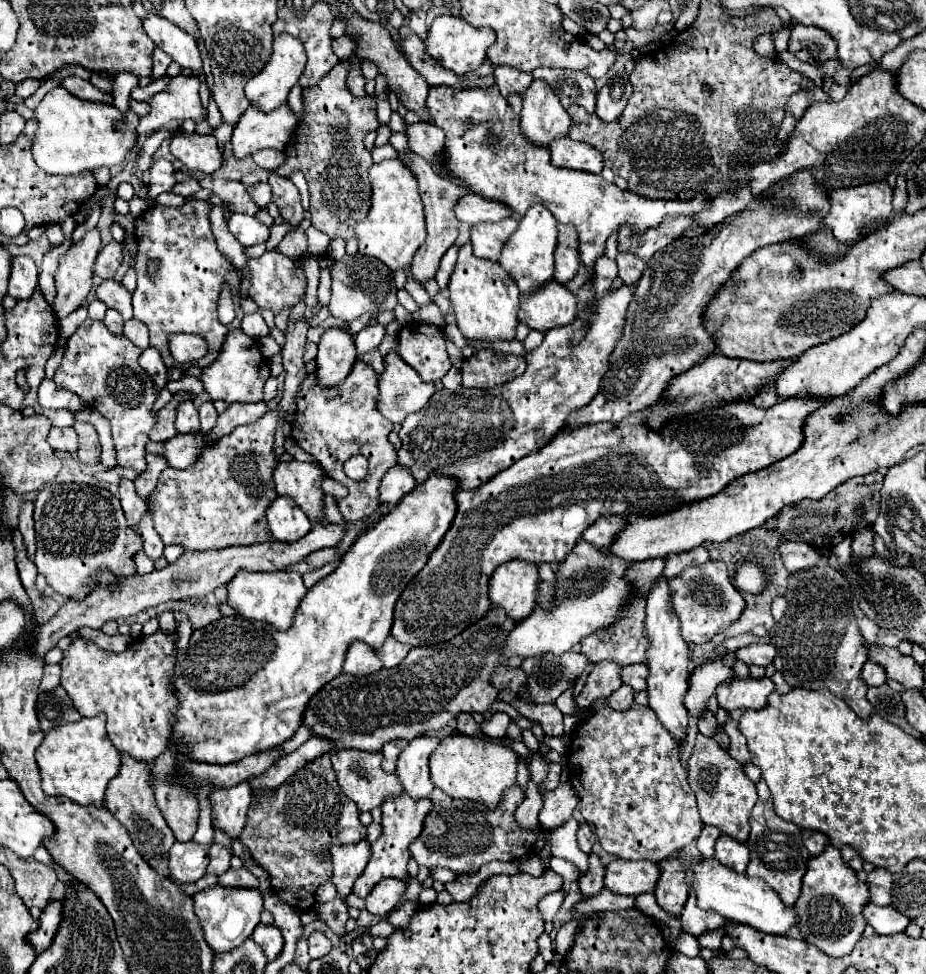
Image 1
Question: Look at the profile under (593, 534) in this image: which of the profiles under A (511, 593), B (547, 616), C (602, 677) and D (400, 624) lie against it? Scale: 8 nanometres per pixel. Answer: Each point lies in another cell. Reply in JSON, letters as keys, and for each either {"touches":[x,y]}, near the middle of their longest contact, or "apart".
{"A":"apart","B":{"touches":[592,544]},"C":"apart","D":{"touches":[598,518]}}

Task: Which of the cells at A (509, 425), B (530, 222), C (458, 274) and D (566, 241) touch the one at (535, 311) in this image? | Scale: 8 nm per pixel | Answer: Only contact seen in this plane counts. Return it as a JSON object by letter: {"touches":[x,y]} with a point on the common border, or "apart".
{"A":{"touches":[563,325]},"B":{"touches":[538,288]},"C":{"touches":[518,308]},"D":{"touches":[559,281]}}

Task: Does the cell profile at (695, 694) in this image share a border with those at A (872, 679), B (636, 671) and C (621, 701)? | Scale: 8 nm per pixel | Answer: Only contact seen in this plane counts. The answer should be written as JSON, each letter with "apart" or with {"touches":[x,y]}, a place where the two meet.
{"A":"apart","B":"apart","C":"apart"}

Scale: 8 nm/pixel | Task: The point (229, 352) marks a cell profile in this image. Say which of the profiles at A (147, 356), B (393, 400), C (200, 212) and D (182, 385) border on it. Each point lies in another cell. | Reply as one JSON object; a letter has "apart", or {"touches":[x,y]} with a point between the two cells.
{"A":"apart","B":"apart","C":{"touches":[221,347]},"D":{"touches":[202,384]}}

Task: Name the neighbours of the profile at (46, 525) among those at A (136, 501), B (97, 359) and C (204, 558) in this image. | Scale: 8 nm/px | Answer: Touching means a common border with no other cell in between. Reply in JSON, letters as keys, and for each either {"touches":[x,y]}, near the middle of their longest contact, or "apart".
{"A":{"touches":[125,517]},"B":"apart","C":{"touches":[83,599]}}

